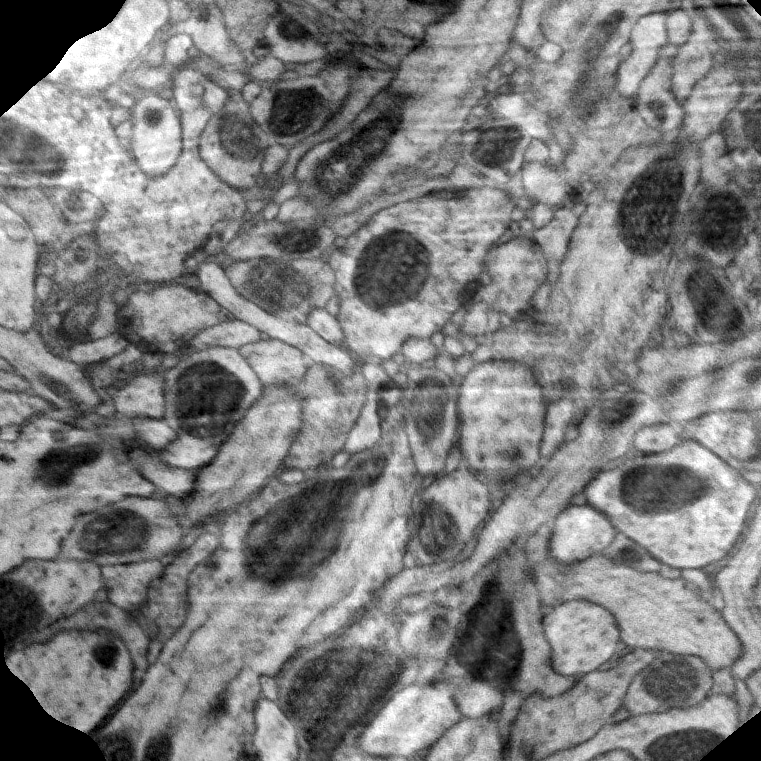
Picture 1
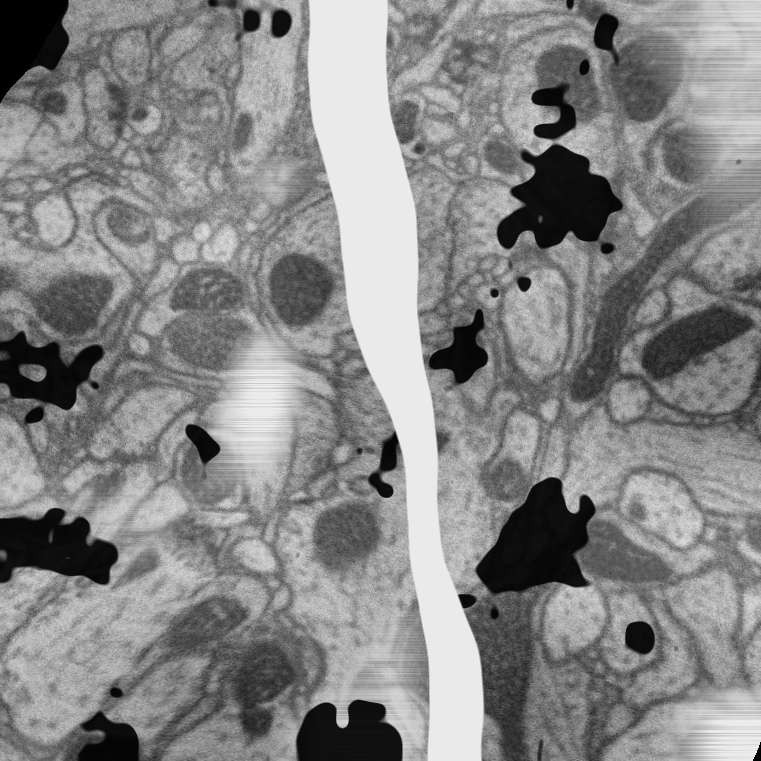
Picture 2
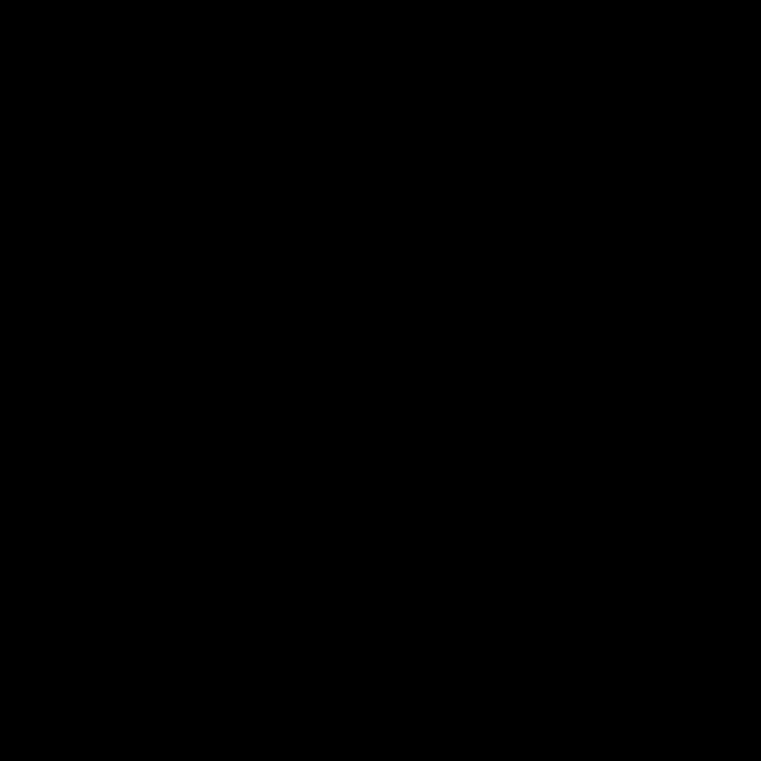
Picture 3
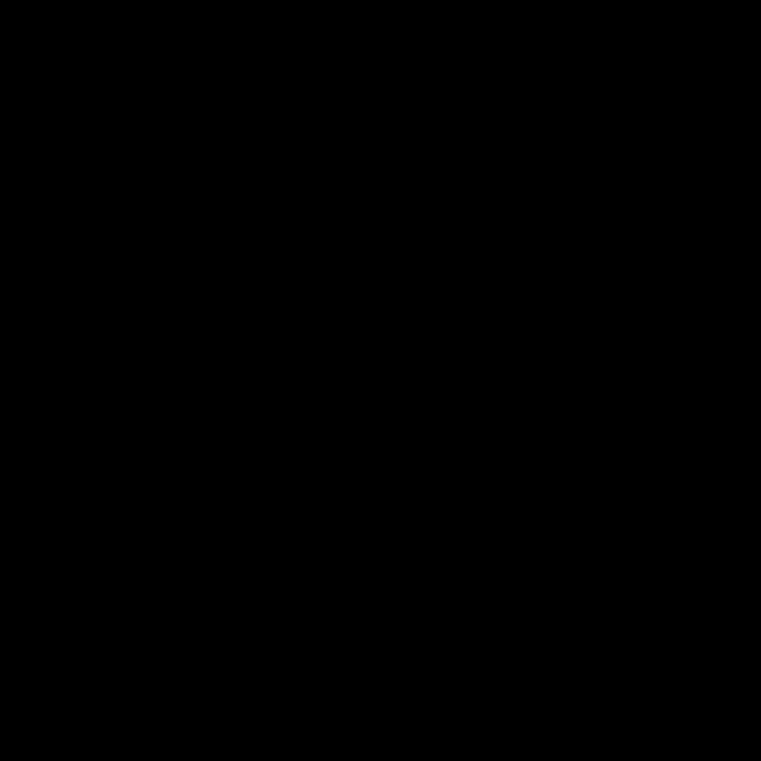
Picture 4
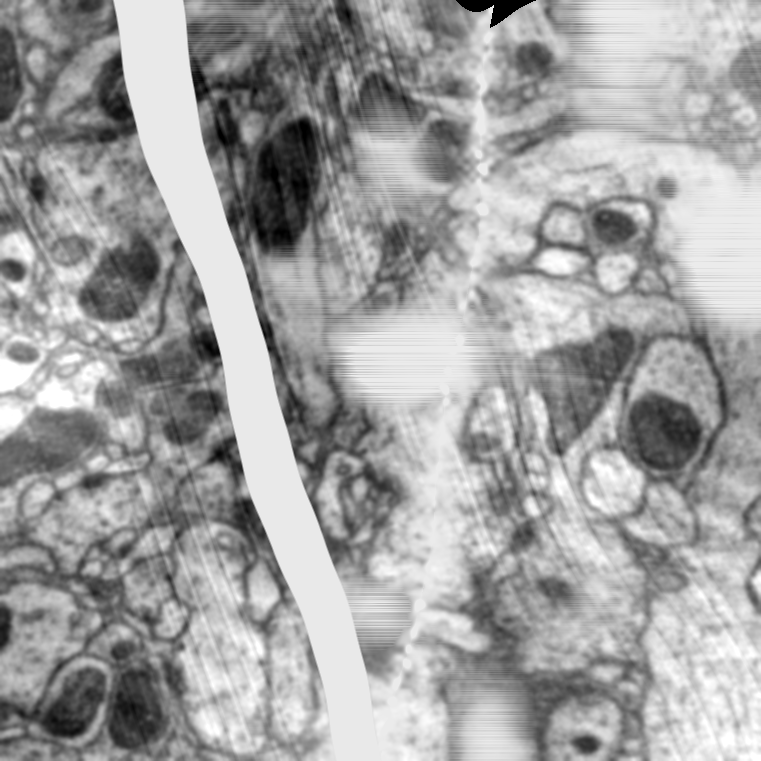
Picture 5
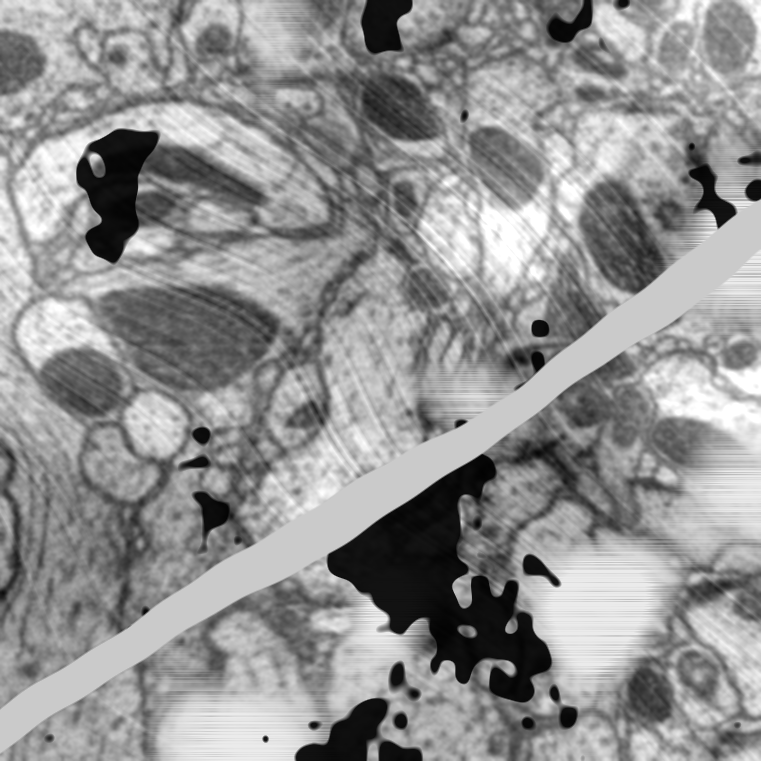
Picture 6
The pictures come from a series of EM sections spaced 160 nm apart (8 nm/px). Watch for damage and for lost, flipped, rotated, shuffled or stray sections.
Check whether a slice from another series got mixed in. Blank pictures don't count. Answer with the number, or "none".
none

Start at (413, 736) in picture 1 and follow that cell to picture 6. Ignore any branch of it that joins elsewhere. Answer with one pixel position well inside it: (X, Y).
(155, 426)

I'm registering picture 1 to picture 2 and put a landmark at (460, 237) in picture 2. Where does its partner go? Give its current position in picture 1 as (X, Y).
(478, 280)

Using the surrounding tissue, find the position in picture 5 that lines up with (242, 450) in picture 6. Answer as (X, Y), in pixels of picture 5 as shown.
(513, 476)

